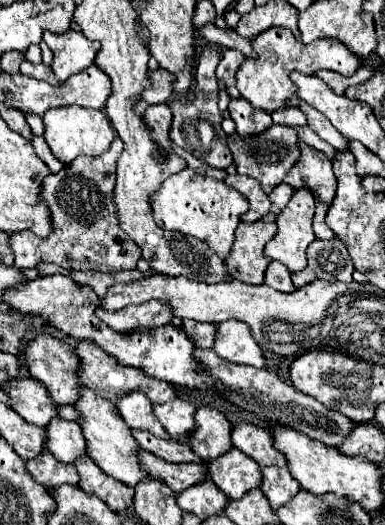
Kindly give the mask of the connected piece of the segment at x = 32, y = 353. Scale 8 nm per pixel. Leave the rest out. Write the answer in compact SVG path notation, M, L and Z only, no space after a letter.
M41 333L41 335L37 335L35 339L31 339L25 345L23 353L25 353L25 369L27 369L27 373L35 381L39 381L39 383L43 383L47 387L49 397L57 405L73 405L75 403L75 387L79 387L79 381L75 379L75 369L79 365L79 359L77 359L77 355L73 355L73 349L65 341Z

